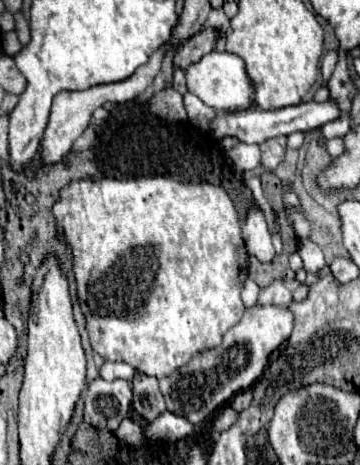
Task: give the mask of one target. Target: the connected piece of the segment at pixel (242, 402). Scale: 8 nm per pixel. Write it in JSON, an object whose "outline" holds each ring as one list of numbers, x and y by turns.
{"outline":[[249,388,249,390,243,390,243,392,239,392,235,398,233,398,233,408,237,410,237,412,241,412,241,410,245,410,249,404,251,404,251,400,253,400,253,390]]}

